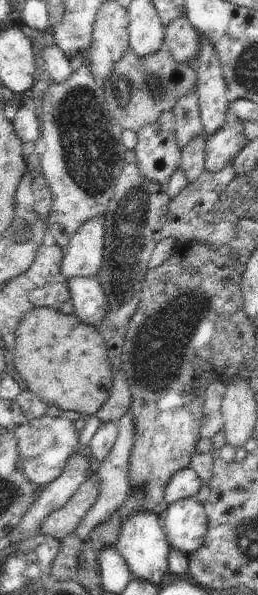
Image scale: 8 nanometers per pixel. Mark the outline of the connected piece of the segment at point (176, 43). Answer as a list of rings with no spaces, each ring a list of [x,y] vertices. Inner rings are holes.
[[[179,16],[171,20],[169,26],[166,27],[163,47],[169,50],[176,62],[189,64],[193,58],[197,59],[201,52],[199,36],[200,34],[186,16]]]

